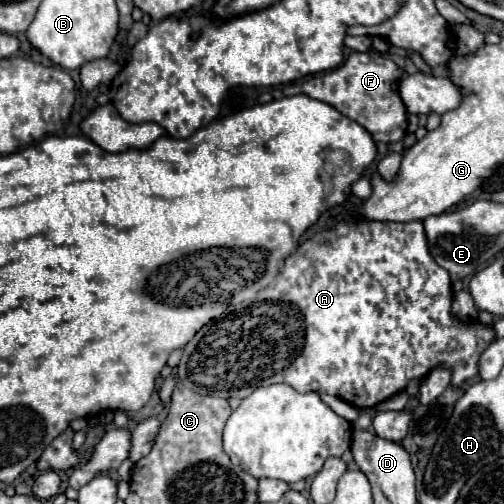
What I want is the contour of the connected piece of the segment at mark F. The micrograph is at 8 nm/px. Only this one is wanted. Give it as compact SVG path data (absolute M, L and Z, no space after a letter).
M364 51L364 53L352 53L346 61L346 71L344 69L332 69L322 75L314 75L306 81L290 83L284 87L284 95L308 95L312 99L324 101L338 111L346 111L346 117L354 119L360 123L372 137L374 141L384 141L384 143L394 143L400 141L406 135L406 107L398 93L394 91L394 83L400 79L400 71L394 61L384 59L376 51Z

